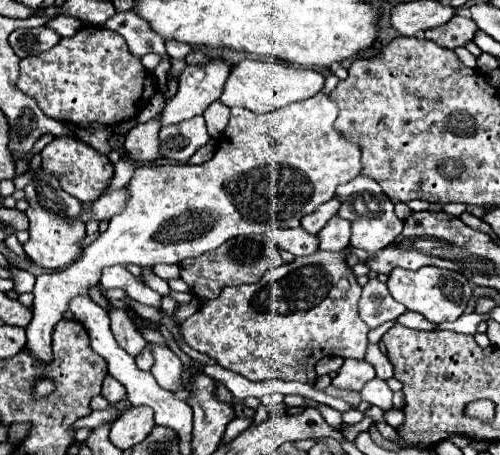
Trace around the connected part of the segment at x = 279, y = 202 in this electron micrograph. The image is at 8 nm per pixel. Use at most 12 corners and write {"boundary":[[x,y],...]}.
{"boundary":[[317,94],[231,108],[211,160],[137,168],[81,260],[33,288],[27,348],[107,266],[297,228],[361,172]]}

